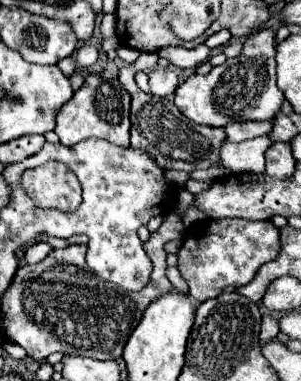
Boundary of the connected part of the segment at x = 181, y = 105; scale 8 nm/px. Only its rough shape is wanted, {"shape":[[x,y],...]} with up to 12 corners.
{"shape":[[274,32],[194,74],[174,104],[196,124],[274,120]]}

